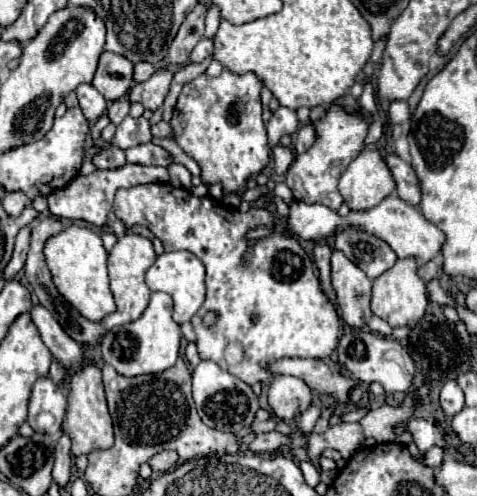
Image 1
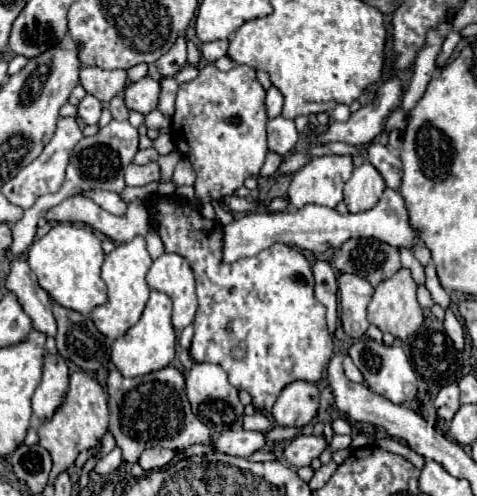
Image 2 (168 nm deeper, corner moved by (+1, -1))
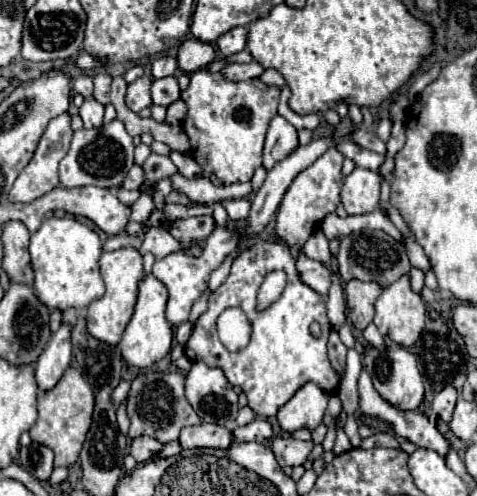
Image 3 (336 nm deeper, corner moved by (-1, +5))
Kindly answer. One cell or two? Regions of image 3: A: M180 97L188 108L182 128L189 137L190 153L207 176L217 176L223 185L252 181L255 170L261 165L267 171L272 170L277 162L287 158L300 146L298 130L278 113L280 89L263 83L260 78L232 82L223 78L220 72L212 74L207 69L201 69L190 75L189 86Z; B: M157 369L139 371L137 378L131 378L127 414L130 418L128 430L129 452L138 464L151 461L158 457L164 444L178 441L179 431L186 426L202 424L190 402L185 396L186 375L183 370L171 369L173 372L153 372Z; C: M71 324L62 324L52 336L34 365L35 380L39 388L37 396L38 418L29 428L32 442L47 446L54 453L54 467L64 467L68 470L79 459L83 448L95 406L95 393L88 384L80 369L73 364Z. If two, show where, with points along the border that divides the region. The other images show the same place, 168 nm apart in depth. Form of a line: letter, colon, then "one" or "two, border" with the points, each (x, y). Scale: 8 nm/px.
A: two, border (278, 113), (268, 123), (263, 143), (262, 164)
B: two, border (129, 440), (145, 434), (155, 437), (163, 445)
C: two, border (72, 365), (49, 389), (39, 391)

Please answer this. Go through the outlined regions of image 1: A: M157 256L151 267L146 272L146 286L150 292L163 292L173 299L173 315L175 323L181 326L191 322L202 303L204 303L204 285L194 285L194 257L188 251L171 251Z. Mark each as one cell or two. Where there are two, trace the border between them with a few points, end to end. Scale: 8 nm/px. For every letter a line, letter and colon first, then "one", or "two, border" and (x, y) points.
A: one

